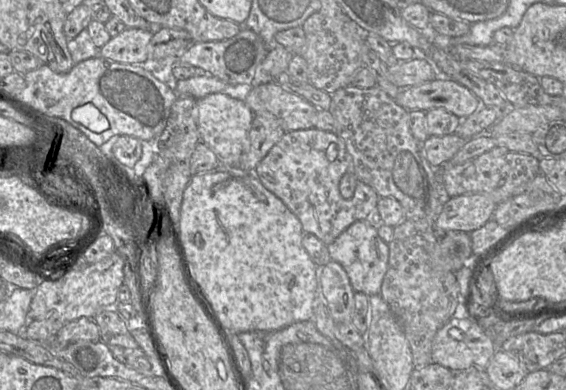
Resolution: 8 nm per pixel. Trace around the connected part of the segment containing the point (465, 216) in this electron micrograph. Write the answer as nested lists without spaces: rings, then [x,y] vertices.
[[[465,194],[449,198],[435,222],[437,233],[471,233],[488,222],[497,204],[487,195]]]

